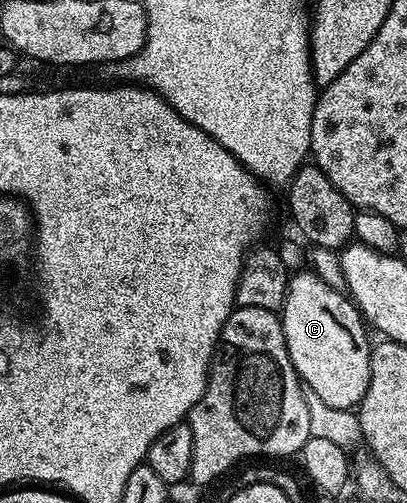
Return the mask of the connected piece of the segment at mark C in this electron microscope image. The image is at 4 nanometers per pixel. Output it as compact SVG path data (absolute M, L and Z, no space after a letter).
M306 269L288 278L281 318L285 345L304 388L335 411L358 408L369 389L373 343L367 340L368 324L354 302Z

